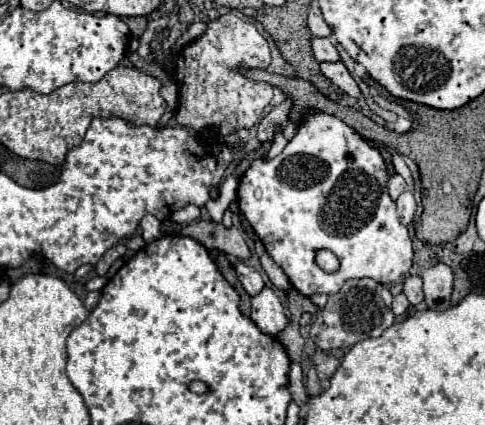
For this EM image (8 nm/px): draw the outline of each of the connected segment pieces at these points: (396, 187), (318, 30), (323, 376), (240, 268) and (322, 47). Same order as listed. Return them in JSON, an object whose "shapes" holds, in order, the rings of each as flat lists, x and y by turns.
{"shapes":[[[394,174,394,176,390,178,390,182,388,182,388,190,390,190,390,196,392,196,394,200,398,200,398,196,406,190,406,182,404,182,404,178,398,176,398,174]],[[312,2,312,6,310,6,310,14,308,14,308,28,310,28,312,36,330,36,330,34,332,34,330,26,324,22,322,12,320,12,320,8,318,8,318,4,316,4,316,2]],[[316,350,314,356,312,356,312,360,314,360,314,366,316,366,318,378,320,378,322,382,330,380,330,376,336,372,336,368,338,368,338,364,340,364,340,360,338,360,336,356,328,356,328,354,322,352,322,350]],[[240,262,240,264,236,266,236,272,238,272,238,278,240,278,244,290,246,290,250,296,256,296,256,294,264,288,264,280,262,280,260,272,256,272,252,266]],[[312,38,312,50,318,62,338,62,340,54,330,38]]]}

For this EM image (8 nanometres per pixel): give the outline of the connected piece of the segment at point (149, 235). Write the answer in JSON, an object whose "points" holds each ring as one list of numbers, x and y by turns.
{"points":[[146,214,142,218,142,222,140,222,140,230,142,230,142,238,146,242,152,242,152,240,156,240,160,236,160,220,156,216,152,216,152,214]]}

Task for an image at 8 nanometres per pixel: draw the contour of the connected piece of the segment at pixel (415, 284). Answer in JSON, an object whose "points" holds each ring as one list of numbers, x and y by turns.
{"points":[[408,276,404,280,404,294,410,304,420,304,424,300,422,292,422,278,420,276]]}

